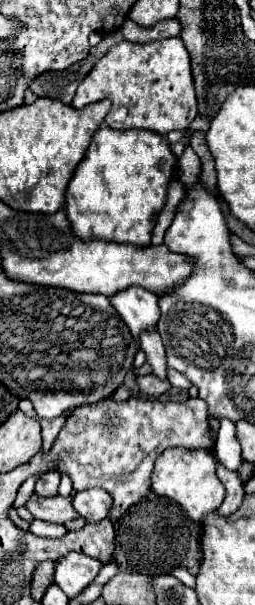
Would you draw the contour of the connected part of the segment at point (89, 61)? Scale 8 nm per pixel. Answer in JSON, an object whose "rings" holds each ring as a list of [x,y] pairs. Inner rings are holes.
{"rings":[[[108,34],[98,48],[90,48],[88,58],[80,60],[80,64],[74,64],[72,68],[66,68],[64,72],[44,72],[36,80],[32,80],[30,90],[36,96],[44,98],[56,98],[64,104],[70,104],[76,92],[76,86],[86,78],[86,74],[92,70],[92,66],[104,56],[104,52],[116,42],[116,34]]]}

